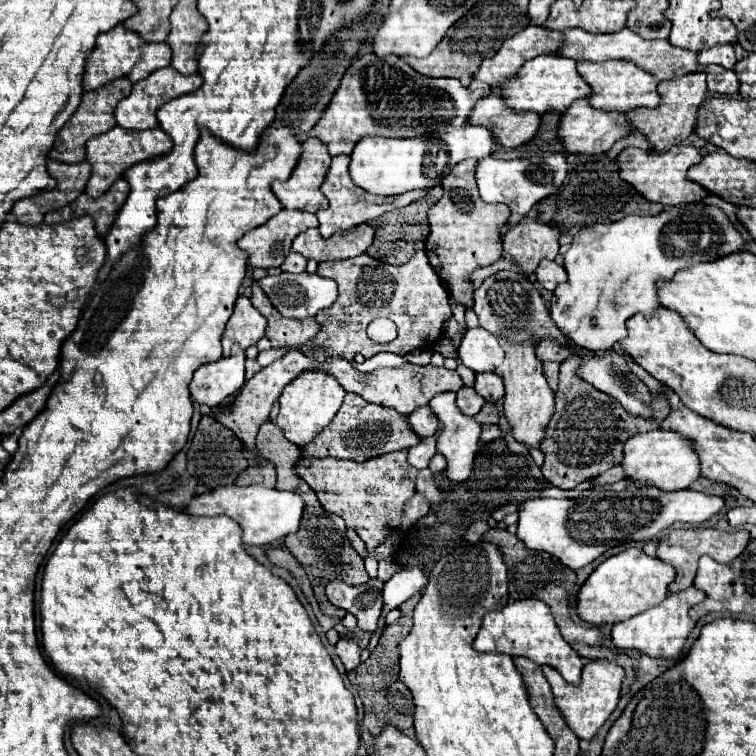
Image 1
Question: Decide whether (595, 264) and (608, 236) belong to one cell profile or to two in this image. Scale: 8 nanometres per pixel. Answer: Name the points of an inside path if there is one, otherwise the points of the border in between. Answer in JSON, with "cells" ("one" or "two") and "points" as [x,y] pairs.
{"cells":"one","points":[[600,260]]}

